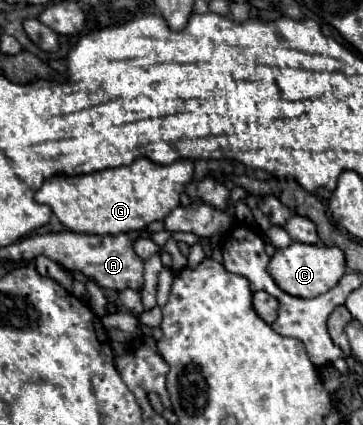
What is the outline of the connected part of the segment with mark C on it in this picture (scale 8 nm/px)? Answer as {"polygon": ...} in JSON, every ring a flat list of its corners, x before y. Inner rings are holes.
{"polygon":[[292,242,288,248,276,250,274,256,268,260,268,272,274,278,274,282,278,284,278,288,282,288,286,294,290,296,298,296,298,298,314,298,318,294,328,292,338,280,340,276,346,272,344,266,344,256,340,248,328,248,328,246,310,246,310,244,302,244,302,242]]}

